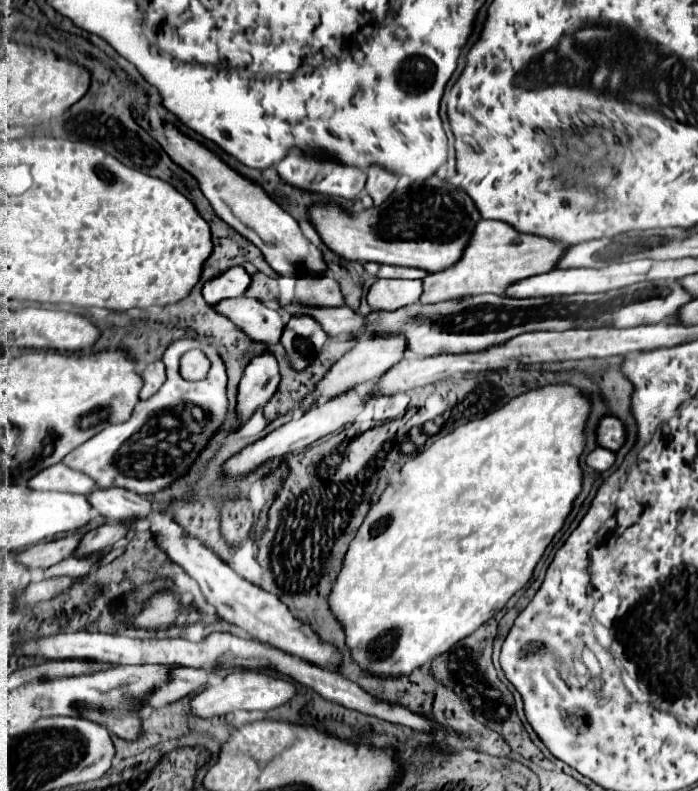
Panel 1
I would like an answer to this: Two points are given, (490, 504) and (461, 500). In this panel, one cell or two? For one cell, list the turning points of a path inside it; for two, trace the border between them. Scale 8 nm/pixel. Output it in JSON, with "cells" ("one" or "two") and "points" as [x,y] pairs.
{"cells":"one","points":[[476,497]]}

